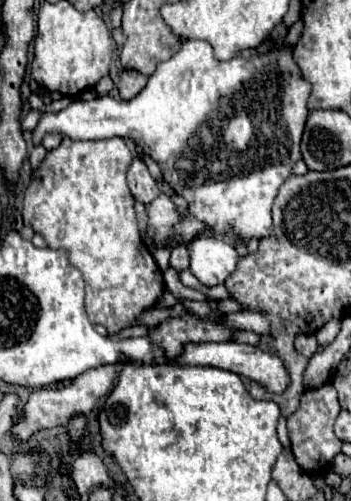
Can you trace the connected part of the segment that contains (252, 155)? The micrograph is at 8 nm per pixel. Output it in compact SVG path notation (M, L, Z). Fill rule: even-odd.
M192 39L186 41L172 59L158 63L154 75L148 79L148 85L134 99L116 101L110 95L96 97L92 101L74 99L58 115L42 115L32 135L34 145L38 145L42 137L52 131L58 131L74 141L110 137L132 139L160 165L164 181L188 201L188 211L198 219L206 219L211 228L204 236L216 237L232 245L236 236L240 235L242 241L248 243L250 237L262 239L272 231L272 203L280 185L292 175L294 163L302 157L300 139L308 117L308 95L310 85L302 79L302 75L298 75L298 67L294 67L292 53L288 51L276 49L254 59L236 57L220 63L214 59L210 43Z

